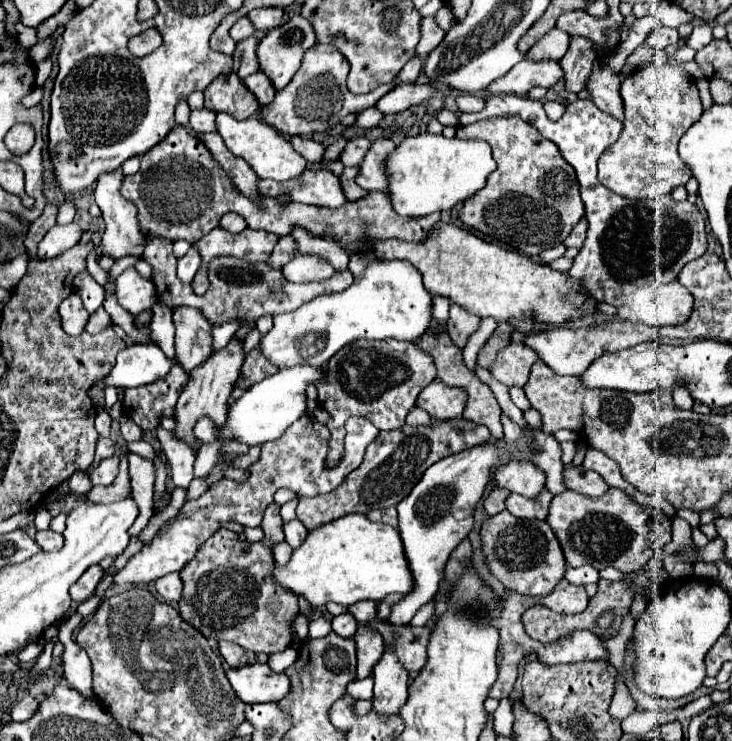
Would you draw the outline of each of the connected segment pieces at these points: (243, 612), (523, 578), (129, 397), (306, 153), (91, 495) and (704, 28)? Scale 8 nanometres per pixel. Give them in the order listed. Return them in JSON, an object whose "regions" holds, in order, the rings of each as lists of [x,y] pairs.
{"regions":[[[[270,504],[264,512],[262,530],[264,538],[260,542],[238,542],[236,534],[232,530],[216,530],[204,544],[200,544],[196,556],[180,570],[180,578],[184,582],[184,592],[178,602],[180,616],[190,622],[202,636],[212,638],[216,642],[228,640],[238,646],[242,646],[248,652],[264,652],[274,654],[282,652],[286,646],[292,644],[290,638],[290,618],[298,612],[298,598],[296,594],[286,588],[282,588],[278,582],[274,582],[272,570],[274,570],[274,546],[278,542],[284,542],[284,530],[282,530],[282,516],[280,506]]],[[[508,510],[482,524],[482,548],[490,572],[508,588],[524,596],[546,596],[564,578],[566,560],[546,522],[520,520]]],[[[172,368],[164,380],[146,384],[142,388],[128,388],[122,410],[130,420],[134,420],[144,430],[156,430],[162,418],[174,414],[178,394],[190,380],[184,368]]],[[[292,136],[290,144],[308,160],[308,162],[320,162],[324,156],[326,146],[322,142],[316,142],[312,138],[302,138],[302,136]]],[[[124,448],[122,450],[122,468],[120,468],[118,478],[106,488],[94,486],[88,492],[88,500],[102,502],[102,504],[112,504],[112,502],[120,502],[120,500],[124,500],[132,494],[132,478],[130,478],[130,472],[128,472],[128,454],[126,452],[128,450]]],[[[702,24],[702,26],[694,26],[694,32],[690,34],[690,40],[686,42],[686,46],[694,48],[694,50],[700,50],[710,40],[712,40],[712,28],[708,24]]]]}

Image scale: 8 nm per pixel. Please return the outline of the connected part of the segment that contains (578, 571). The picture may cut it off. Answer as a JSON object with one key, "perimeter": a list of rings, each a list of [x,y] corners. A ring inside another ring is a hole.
{"perimeter":[[[580,566],[580,568],[568,568],[566,570],[566,580],[572,582],[572,584],[582,584],[582,586],[588,586],[588,584],[594,584],[600,580],[598,576],[598,570],[592,568],[592,566]]]}

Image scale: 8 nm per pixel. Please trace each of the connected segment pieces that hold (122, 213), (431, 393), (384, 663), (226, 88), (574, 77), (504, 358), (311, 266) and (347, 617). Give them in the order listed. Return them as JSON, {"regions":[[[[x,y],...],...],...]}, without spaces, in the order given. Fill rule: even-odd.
{"regions":[[[[120,170],[110,172],[110,174],[102,174],[102,178],[98,178],[96,182],[96,204],[102,210],[102,220],[104,220],[104,234],[102,234],[102,252],[112,256],[112,260],[120,260],[126,254],[132,256],[140,256],[146,248],[146,234],[140,228],[138,222],[138,214],[136,214],[136,206],[132,202],[128,202],[126,198],[122,198],[120,194],[120,186],[122,186],[122,178],[124,174]]],[[[430,382],[418,398],[418,406],[422,406],[432,418],[436,420],[450,420],[460,418],[464,414],[468,402],[468,394],[464,388],[444,386],[442,382]]],[[[390,650],[384,652],[378,666],[374,666],[374,698],[372,710],[382,718],[400,714],[400,708],[408,700],[408,672],[398,666],[398,660]]],[[[236,72],[218,76],[206,90],[204,106],[214,112],[226,112],[238,120],[250,118],[260,106],[256,96],[242,84]]],[[[572,36],[568,52],[560,60],[562,68],[564,68],[564,82],[566,82],[568,90],[578,94],[584,88],[594,60],[596,60],[594,44],[588,38]]],[[[510,344],[498,354],[494,366],[490,368],[490,374],[506,386],[524,386],[528,380],[530,368],[536,360],[538,360],[538,354],[530,346]]],[[[296,252],[296,256],[284,266],[284,278],[292,282],[322,282],[335,273],[330,262],[320,254]]],[[[344,612],[344,614],[340,614],[340,616],[334,616],[332,628],[334,628],[336,634],[340,634],[340,636],[344,636],[344,638],[350,638],[350,636],[356,634],[358,622],[354,620],[354,616],[352,616],[350,612]]]]}

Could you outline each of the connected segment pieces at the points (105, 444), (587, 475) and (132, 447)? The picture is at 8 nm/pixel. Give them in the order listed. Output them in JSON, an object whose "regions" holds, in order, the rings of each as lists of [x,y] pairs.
{"regions":[[[[98,438],[94,462],[102,462],[104,458],[108,458],[108,456],[112,456],[112,454],[114,454],[114,442],[112,442],[110,438]]],[[[582,466],[566,468],[566,486],[570,486],[570,490],[574,490],[578,494],[592,496],[592,498],[604,496],[610,490],[610,486],[604,482],[602,476],[594,474],[594,470],[584,470]]],[[[139,440],[138,442],[129,442],[127,443],[128,449],[138,455],[141,455],[149,459],[159,459],[156,453],[154,452],[153,447],[148,442],[144,440]]]]}

